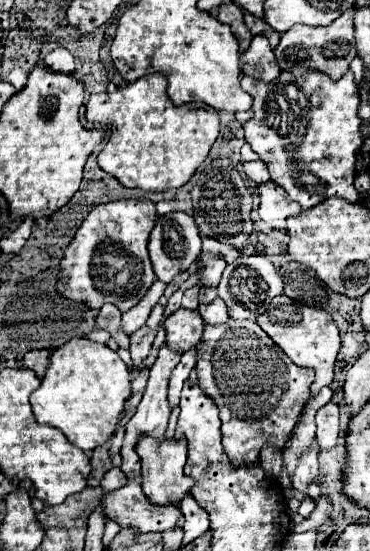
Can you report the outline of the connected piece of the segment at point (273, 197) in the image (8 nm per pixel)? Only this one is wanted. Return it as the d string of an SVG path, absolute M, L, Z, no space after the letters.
M264 182L256 186L256 194L260 198L260 218L270 226L270 228L286 228L286 218L296 216L302 212L298 202L294 202L282 186L276 182Z

